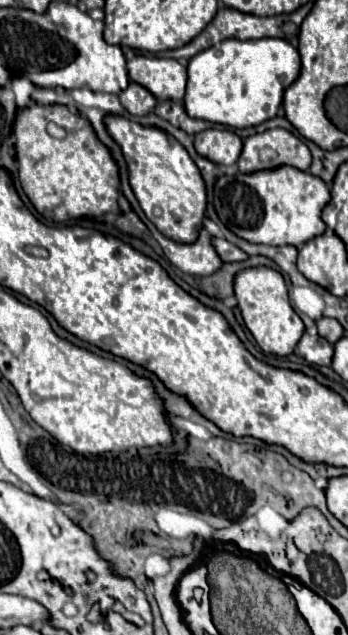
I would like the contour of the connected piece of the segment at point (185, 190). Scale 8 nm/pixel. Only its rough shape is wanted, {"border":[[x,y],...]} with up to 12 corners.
{"border":[[106,114],[144,214],[194,242],[206,188],[190,154],[158,128]]}

